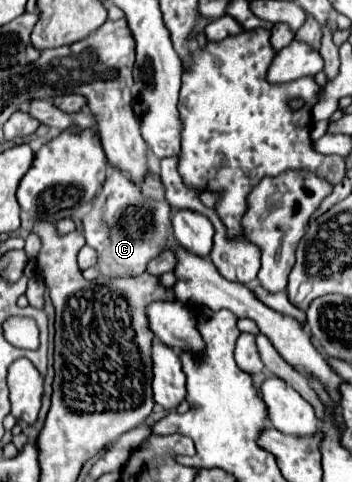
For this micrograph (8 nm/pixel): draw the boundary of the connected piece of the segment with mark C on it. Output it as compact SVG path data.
M111 169L109 179L95 197L95 207L81 219L87 245L99 255L99 273L105 277L131 277L145 273L147 261L161 253L161 245L165 245L165 239L169 237L169 215L171 209L167 201L147 195L141 187L133 185L125 173Z

